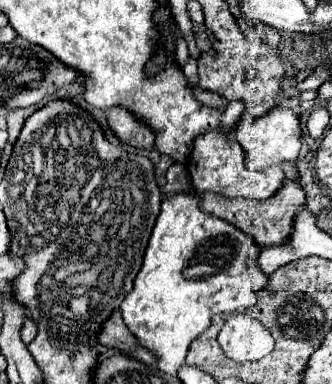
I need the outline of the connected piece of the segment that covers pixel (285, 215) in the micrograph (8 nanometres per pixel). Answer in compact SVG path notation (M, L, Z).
M284 180L282 188L268 200L252 200L252 198L226 198L220 196L216 192L210 194L202 194L200 196L200 210L208 212L212 216L218 216L222 220L228 220L230 224L238 226L240 230L244 230L248 236L252 236L252 240L258 246L280 246L286 244L292 230L294 230L294 216L300 210L300 206L304 204L304 190L302 186L298 186L292 180Z

